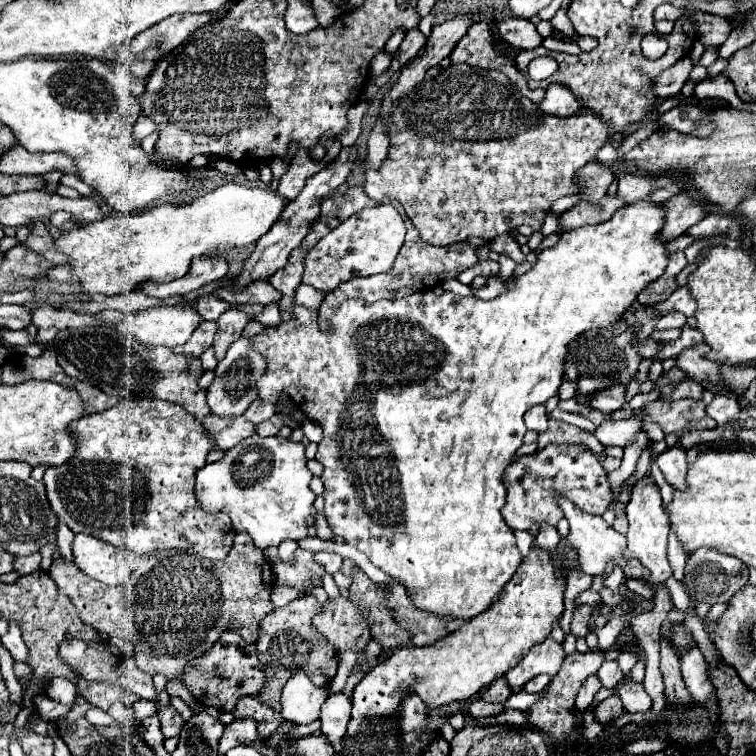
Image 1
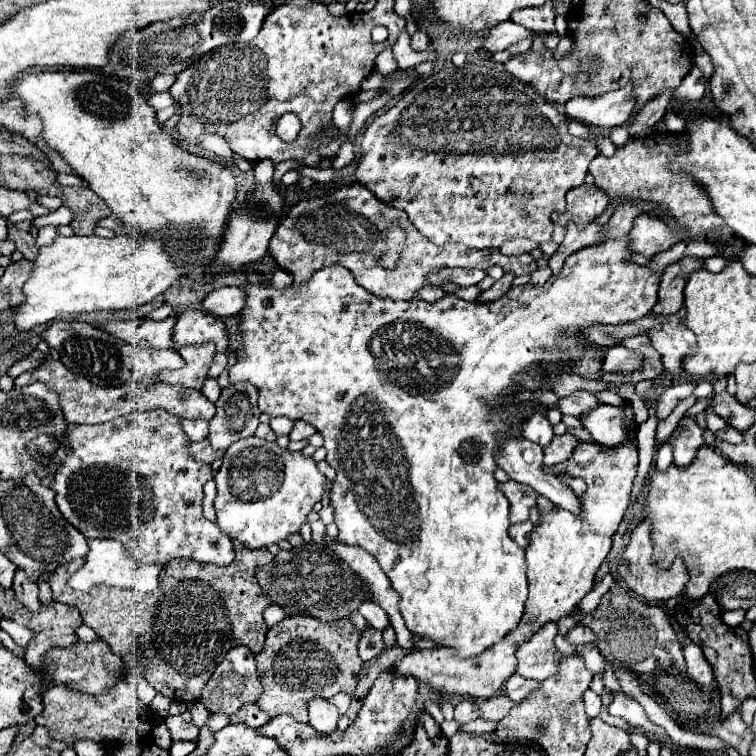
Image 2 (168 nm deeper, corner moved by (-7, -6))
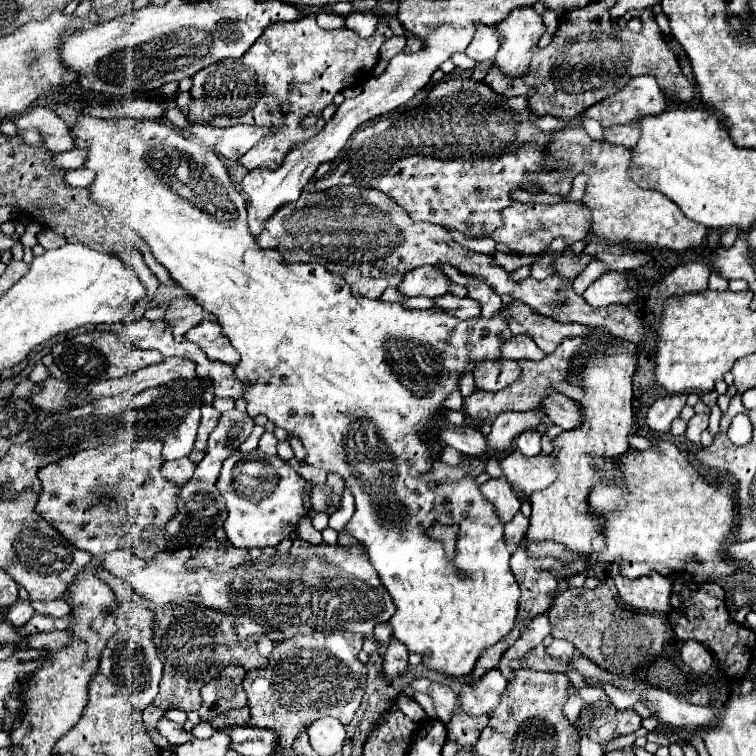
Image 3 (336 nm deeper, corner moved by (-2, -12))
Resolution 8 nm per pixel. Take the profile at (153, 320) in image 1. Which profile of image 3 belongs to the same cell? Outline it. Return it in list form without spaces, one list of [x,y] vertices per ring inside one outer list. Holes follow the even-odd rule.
[[[201,322],[191,328],[185,336],[189,342],[195,342],[209,360],[219,360],[235,366],[239,362],[239,354],[231,346],[231,342],[223,336],[221,326],[217,322]]]

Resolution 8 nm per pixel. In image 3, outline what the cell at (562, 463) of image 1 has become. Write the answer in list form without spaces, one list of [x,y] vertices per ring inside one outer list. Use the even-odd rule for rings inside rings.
[[[491,478],[489,482],[485,482],[481,486],[483,496],[497,508],[499,518],[507,524],[511,522],[511,518],[519,512],[521,502],[517,500],[517,496],[513,494],[507,478]]]

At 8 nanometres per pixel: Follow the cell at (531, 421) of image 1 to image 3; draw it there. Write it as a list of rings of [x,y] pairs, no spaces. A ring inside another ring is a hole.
[[[537,430],[521,432],[515,440],[515,448],[525,456],[537,456],[541,452],[541,434]]]

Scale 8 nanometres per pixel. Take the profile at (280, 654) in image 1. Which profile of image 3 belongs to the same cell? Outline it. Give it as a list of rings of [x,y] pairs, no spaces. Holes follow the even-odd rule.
[[[337,630],[333,634],[323,634],[323,632],[313,632],[313,634],[295,634],[291,638],[281,640],[275,644],[269,664],[265,668],[255,668],[249,670],[243,688],[249,698],[249,710],[251,710],[251,726],[257,728],[273,728],[279,734],[279,752],[289,748],[293,740],[301,734],[303,726],[309,722],[315,722],[317,718],[323,716],[333,716],[341,720],[343,724],[349,724],[353,720],[355,710],[361,704],[361,696],[365,694],[365,678],[367,678],[367,668],[359,662],[357,654],[361,652],[363,636],[355,632],[343,632]]]

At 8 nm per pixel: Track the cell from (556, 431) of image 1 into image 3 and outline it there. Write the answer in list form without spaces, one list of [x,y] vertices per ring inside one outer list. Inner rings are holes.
[[[513,450],[501,458],[501,468],[509,482],[517,484],[517,488],[527,496],[547,488],[555,480],[555,466],[551,464],[549,454],[527,458],[519,450]]]

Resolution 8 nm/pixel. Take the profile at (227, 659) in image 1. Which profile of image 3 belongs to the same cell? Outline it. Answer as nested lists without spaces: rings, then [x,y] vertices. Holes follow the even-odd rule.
[[[229,664],[201,688],[203,704],[199,708],[199,716],[203,722],[213,722],[215,716],[247,706],[247,694],[241,686],[245,678],[243,666]]]

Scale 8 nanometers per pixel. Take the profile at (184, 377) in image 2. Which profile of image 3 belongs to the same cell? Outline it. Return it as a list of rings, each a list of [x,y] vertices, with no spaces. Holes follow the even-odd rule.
[[[173,356],[173,358],[165,358],[161,364],[141,368],[123,378],[99,380],[99,382],[83,386],[83,388],[89,392],[89,396],[93,400],[99,400],[105,396],[117,396],[117,394],[141,394],[149,388],[159,388],[159,386],[171,384],[175,380],[193,380],[193,378],[197,378],[195,368],[197,368],[197,364],[193,360]]]

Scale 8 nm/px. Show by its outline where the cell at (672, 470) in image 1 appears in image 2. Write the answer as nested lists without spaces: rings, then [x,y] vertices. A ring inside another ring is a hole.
[[[686,416],[680,426],[676,426],[674,430],[678,436],[668,438],[668,442],[672,442],[672,450],[674,450],[674,464],[676,466],[688,466],[692,462],[692,458],[696,456],[696,450],[704,444],[702,440],[702,428],[698,426],[694,416]]]

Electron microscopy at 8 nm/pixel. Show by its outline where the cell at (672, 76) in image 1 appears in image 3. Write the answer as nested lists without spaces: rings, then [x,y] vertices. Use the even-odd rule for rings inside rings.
[[[621,124],[621,126],[609,126],[603,130],[605,140],[611,144],[621,144],[625,148],[633,148],[639,142],[639,126],[637,124]]]

